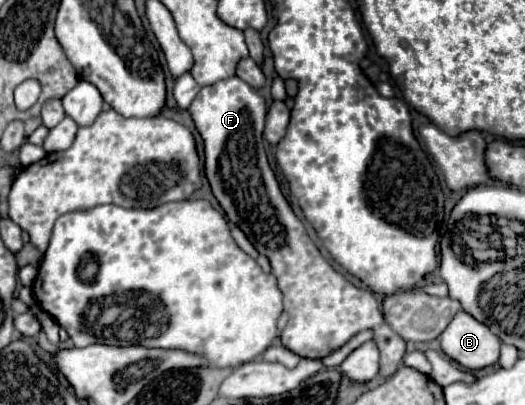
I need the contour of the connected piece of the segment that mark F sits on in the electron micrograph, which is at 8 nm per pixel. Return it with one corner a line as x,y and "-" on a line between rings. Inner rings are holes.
233,76
203,86
195,102
191,102
189,112
205,140
205,174
215,198
227,212
229,222
247,234
259,254
269,258
273,274
279,280
285,312
289,314
289,322
281,332
283,346
301,358
325,358
357,332
373,330
373,342
379,346
381,354
379,376
387,378
395,374
407,352
407,342
387,326
375,294
353,286
321,256
301,220
281,194
263,148
267,116
265,98
247,82

